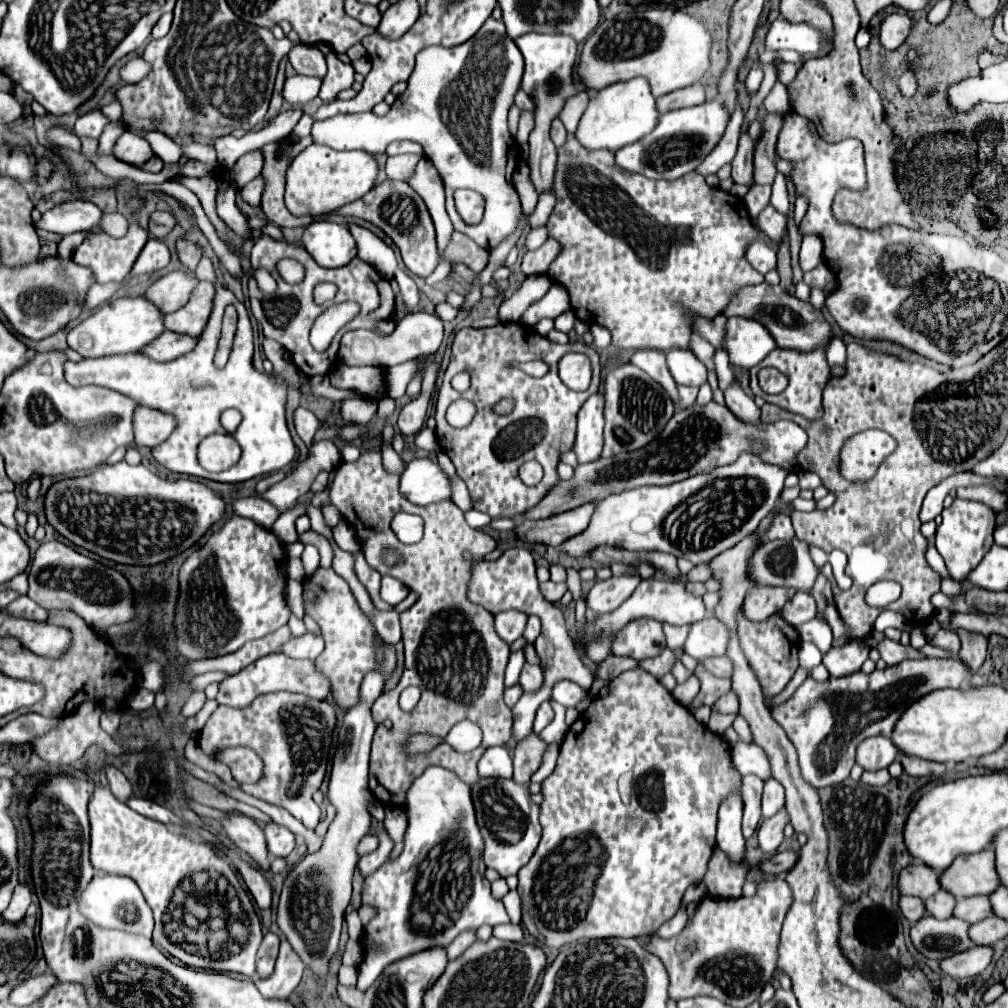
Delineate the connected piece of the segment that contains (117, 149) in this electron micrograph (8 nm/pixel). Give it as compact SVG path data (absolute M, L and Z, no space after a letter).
M125 130L122 136L116 140L112 154L114 154L114 158L118 158L126 164L132 164L136 168L140 168L144 162L148 162L154 156L150 144L144 138L134 136L128 130Z

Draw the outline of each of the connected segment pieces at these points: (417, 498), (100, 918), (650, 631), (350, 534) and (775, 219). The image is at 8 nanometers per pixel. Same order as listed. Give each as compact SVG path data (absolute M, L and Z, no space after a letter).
M416 458L406 464L400 476L400 492L412 504L426 506L450 498L450 482L430 458Z
M98 872L90 884L86 886L86 892L82 892L78 910L82 916L86 916L90 922L102 926L102 928L112 928L112 930L124 930L132 934L142 934L146 938L152 936L154 928L154 918L152 910L146 904L140 888L136 886L134 880L126 876L114 876L114 874L102 874Z
M640 618L626 624L618 634L614 634L612 654L646 660L658 656L664 648L666 638L662 632L662 624L650 618Z
M340 522L334 530L334 542L338 544L340 550L344 552L350 552L350 554L356 554L358 552L358 542L354 540L354 530L348 526L348 522Z
M768 204L758 216L756 216L758 226L776 242L780 244L782 236L786 234L786 226L788 226L788 218L782 216L780 212L776 212L771 204Z

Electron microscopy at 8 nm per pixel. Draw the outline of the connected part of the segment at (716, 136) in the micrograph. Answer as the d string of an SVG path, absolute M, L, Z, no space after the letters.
M718 100L666 112L658 118L654 132L650 132L636 144L628 144L626 148L620 148L616 152L616 164L626 172L630 170L632 174L644 174L646 178L654 180L680 178L692 172L712 152L712 148L724 136L726 126L728 126L728 112Z

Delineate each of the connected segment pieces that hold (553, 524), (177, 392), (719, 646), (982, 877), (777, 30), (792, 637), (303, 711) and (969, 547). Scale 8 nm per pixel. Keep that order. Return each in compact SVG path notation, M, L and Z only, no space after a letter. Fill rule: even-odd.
M584 504L574 510L550 516L546 520L522 520L516 524L514 532L528 544L560 546L564 540L586 530L594 512L594 504Z
M202 256L196 272L198 280L208 280L216 286L212 314L204 332L198 338L198 344L186 356L180 356L170 362L154 362L142 354L126 354L126 356L102 356L102 358L82 358L80 362L66 360L64 364L64 378L72 386L86 386L96 384L110 390L118 390L120 394L130 396L140 406L156 408L176 418L174 432L156 448L152 448L152 456L158 464L166 466L178 474L190 474L200 478L210 478L216 482L244 482L254 476L278 472L294 460L296 446L286 426L286 392L288 386L280 376L266 376L260 374L254 366L250 368L250 380L236 380L228 368L218 370L214 366L214 352L220 338L220 324L224 308L232 302L240 302L228 288L224 288L214 272L212 260ZM228 408L236 408L242 414L242 422L236 430L236 442L242 446L242 458L224 474L210 474L206 472L196 460L196 448L200 440L210 434L226 434L220 424L220 414Z
M708 616L692 626L688 640L684 644L684 652L688 652L696 660L706 660L710 656L724 656L728 642L730 642L730 628L716 616Z
M986 848L970 856L958 856L950 868L946 868L940 878L942 890L956 898L992 894L1000 882L994 868L994 852Z
M776 18L766 34L766 50L772 52L796 50L798 54L810 54L822 50L824 46L826 52L832 50L832 42L826 44L816 28L808 24L792 24L784 18Z
M738 612L738 640L740 648L752 668L752 672L758 676L758 682L762 684L762 694L764 698L774 698L778 696L790 678L794 676L798 668L798 648L800 648L800 636L794 626L790 626L778 612L762 622L752 622L746 620L742 612Z
M272 692L258 696L250 706L238 708L218 706L200 730L198 744L202 750L216 758L218 750L226 746L250 746L264 760L264 778L256 784L242 784L242 790L276 806L286 808L306 828L314 830L320 822L320 806L312 802L312 794L320 788L332 734L336 728L334 706L324 700L312 700L304 694L294 692Z
M956 498L950 508L944 508L940 536L936 532L936 550L944 558L946 568L956 582L962 582L966 578L966 574L980 564L984 554L994 544L994 540L992 540L992 532L996 528L994 516L996 516L996 512L992 508L986 508L984 504L978 504L978 502L966 502L960 498Z

